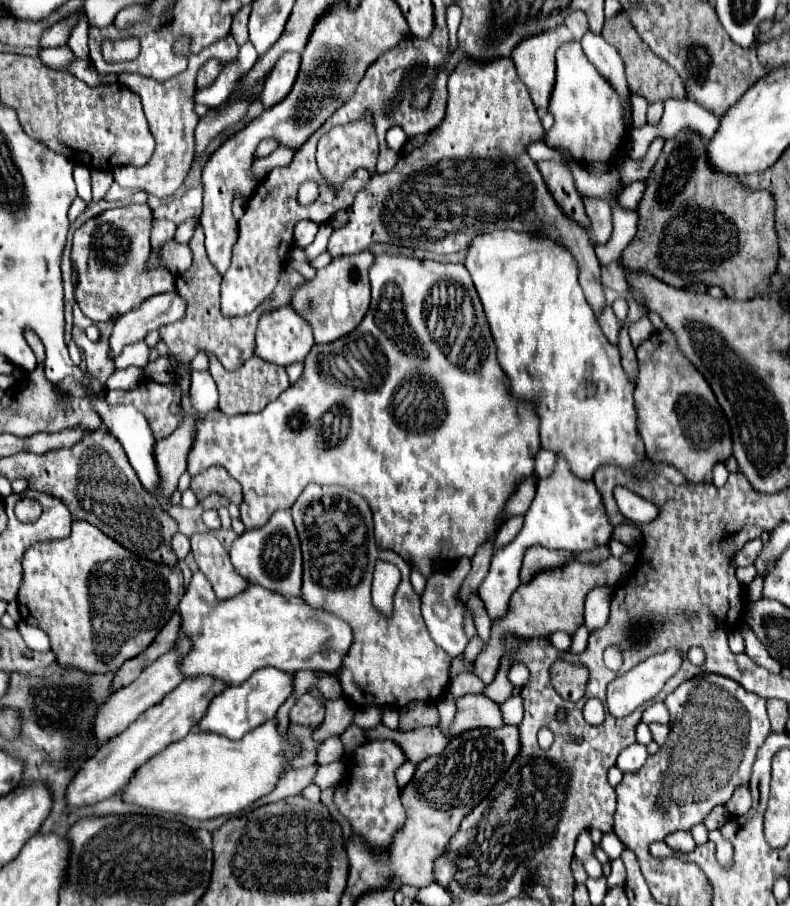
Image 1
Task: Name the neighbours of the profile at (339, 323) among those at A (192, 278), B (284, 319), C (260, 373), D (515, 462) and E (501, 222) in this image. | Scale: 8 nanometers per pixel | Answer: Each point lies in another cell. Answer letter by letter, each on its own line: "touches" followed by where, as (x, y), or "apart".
A: touches (293, 290)
B: touches (304, 320)
C: apart
D: touches (364, 315)
E: touches (349, 254)

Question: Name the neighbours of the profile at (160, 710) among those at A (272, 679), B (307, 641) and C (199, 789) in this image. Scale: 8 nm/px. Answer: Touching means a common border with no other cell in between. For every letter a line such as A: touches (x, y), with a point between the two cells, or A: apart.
A: touches (209, 704)
B: touches (208, 675)
C: touches (156, 754)

